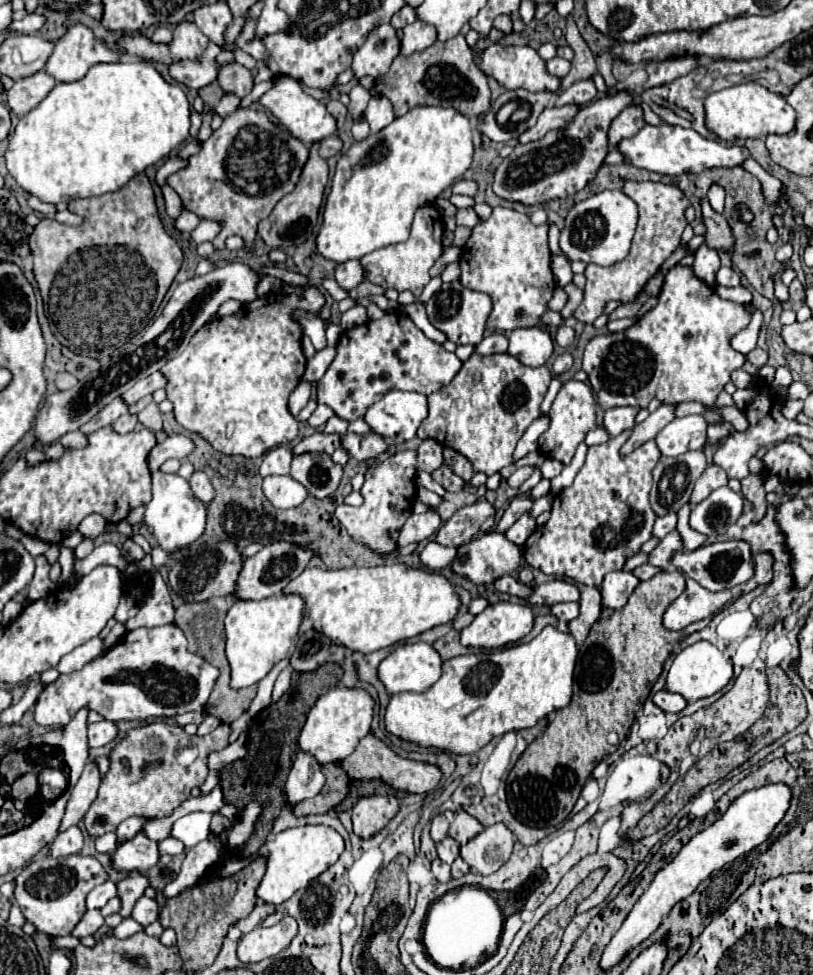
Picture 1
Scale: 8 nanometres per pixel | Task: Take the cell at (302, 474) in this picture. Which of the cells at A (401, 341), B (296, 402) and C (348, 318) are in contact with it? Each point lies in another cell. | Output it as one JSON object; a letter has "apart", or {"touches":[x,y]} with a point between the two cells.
{"A":"apart","B":"apart","C":"apart"}

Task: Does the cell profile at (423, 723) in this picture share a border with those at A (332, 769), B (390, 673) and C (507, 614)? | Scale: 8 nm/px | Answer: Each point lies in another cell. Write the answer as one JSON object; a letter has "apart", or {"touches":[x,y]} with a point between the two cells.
{"A":"apart","B":{"touches":[423,690]},"C":{"touches":[505,646]}}

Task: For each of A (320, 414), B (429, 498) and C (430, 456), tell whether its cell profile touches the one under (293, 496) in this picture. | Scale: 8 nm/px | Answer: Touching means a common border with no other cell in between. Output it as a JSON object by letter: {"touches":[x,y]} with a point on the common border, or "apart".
{"A":"apart","B":"apart","C":"apart"}

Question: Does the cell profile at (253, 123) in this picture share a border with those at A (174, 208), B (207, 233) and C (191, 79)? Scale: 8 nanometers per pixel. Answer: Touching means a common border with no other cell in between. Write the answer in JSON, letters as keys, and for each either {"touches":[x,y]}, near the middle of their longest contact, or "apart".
{"A":{"touches":[176,194]},"B":{"touches":[214,220]},"C":"apart"}

